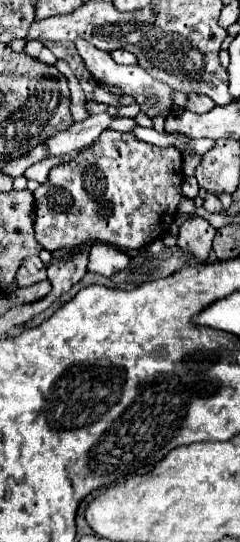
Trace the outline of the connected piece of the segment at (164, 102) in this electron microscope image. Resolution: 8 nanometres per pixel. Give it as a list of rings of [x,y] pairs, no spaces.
[[[78,39],[76,43],[76,51],[78,55],[84,59],[86,63],[86,69],[96,77],[96,81],[100,81],[102,85],[112,85],[112,87],[118,87],[124,95],[134,95],[136,97],[136,103],[142,107],[142,113],[154,117],[158,113],[162,113],[164,109],[172,107],[174,103],[170,101],[170,93],[172,89],[162,83],[162,81],[156,81],[154,77],[150,77],[140,65],[132,65],[132,67],[126,67],[126,65],[118,65],[112,57],[110,57],[110,51],[102,51],[102,49],[94,49],[94,45]]]

